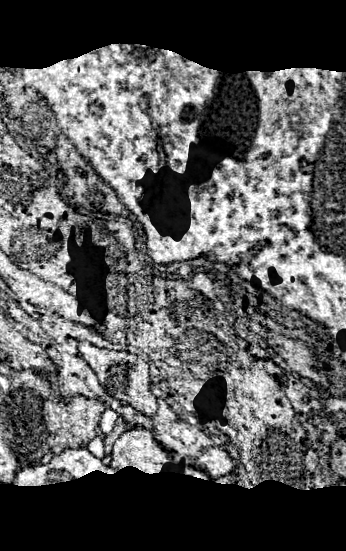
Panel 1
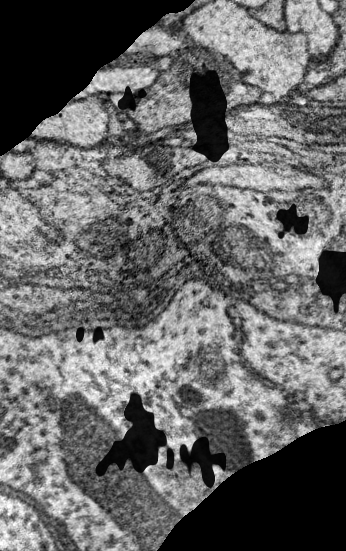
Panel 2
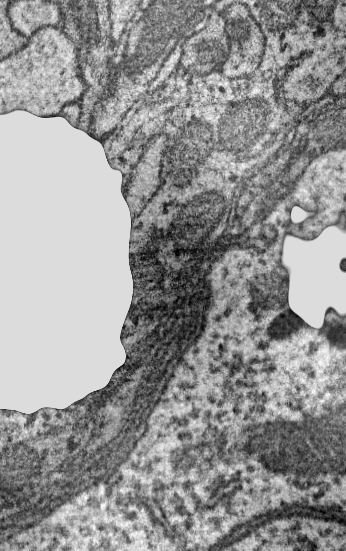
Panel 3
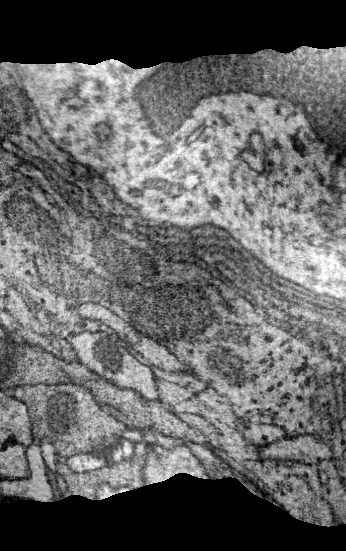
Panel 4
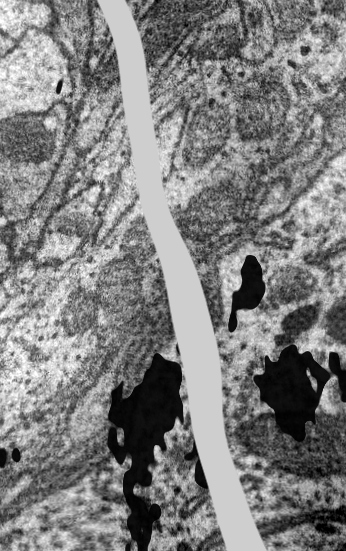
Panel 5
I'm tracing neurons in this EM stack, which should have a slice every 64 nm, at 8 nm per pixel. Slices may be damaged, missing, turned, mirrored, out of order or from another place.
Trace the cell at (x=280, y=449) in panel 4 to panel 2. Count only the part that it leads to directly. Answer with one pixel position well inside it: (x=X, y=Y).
(x=13, y=167)

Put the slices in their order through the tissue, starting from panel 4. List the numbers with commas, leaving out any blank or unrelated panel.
4, 3, 5, 2, 1

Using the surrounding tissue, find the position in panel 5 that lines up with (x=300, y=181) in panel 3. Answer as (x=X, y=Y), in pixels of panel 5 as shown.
(x=324, y=178)

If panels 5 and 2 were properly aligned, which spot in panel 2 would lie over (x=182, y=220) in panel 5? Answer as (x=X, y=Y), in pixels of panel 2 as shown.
(x=213, y=227)

